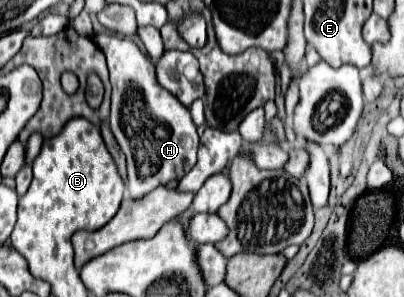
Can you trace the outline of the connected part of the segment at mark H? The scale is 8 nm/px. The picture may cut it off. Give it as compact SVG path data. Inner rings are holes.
M94 34L92 40L104 52L112 84L110 130L128 160L128 194L140 198L160 184L180 180L196 164L198 134L190 112L180 100L164 90L154 74L154 62L132 42L114 34ZM138 88L144 98L144 110L138 120Z

